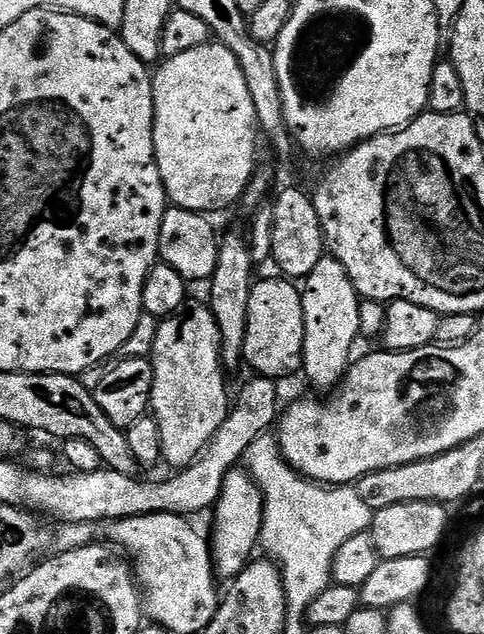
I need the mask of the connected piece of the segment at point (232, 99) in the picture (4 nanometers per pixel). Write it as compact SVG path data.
M209 43L169 57L160 67L152 78L154 151L169 202L175 208L205 215L212 215L215 209L235 206L258 168L256 108L254 99L250 99L250 87L246 87L246 75L242 75L242 67L238 67L238 59L234 59L224 45Z

